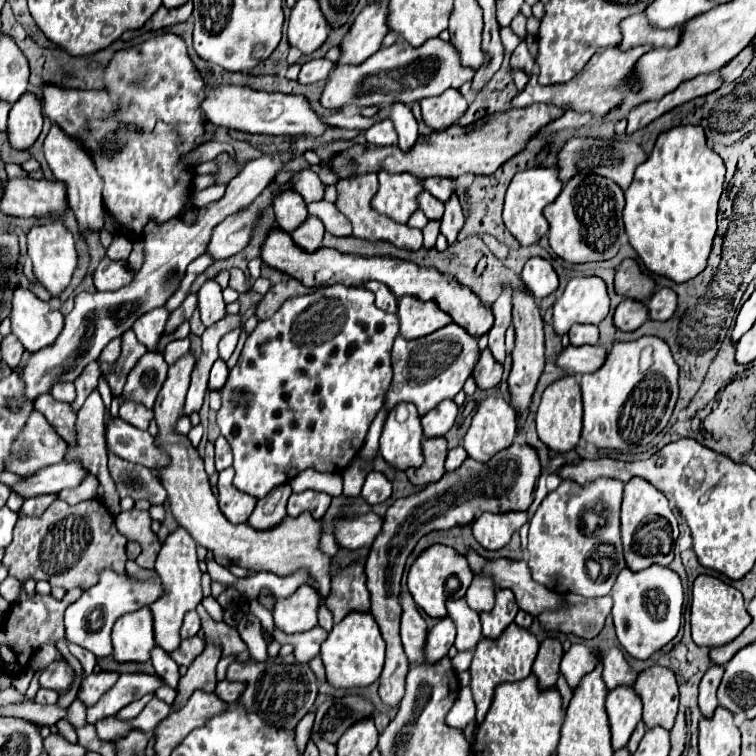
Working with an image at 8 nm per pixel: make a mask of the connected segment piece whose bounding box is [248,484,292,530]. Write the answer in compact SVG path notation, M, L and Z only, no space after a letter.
M288 484L282 486L282 498L278 502L278 506L274 508L272 514L264 514L264 504L266 504L266 498L258 500L248 524L254 528L254 530L272 530L272 526L278 526L284 518L286 518L286 502L292 494L292 488Z

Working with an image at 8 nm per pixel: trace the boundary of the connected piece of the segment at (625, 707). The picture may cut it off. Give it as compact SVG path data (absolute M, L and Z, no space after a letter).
M618 686L612 690L606 698L606 712L612 734L612 750L616 752L628 744L630 734L642 718L642 704L634 688Z

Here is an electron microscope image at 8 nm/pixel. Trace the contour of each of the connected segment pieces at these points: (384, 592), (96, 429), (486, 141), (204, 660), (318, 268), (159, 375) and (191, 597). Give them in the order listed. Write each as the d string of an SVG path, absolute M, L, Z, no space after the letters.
M512 444L510 448L496 454L496 458L488 462L476 462L472 458L464 460L462 468L454 472L446 472L436 484L428 484L424 490L410 494L406 498L396 500L386 516L382 534L376 536L370 554L364 564L366 586L372 602L372 616L380 628L380 634L386 642L386 664L380 676L380 698L384 704L398 706L404 696L404 678L408 674L408 660L400 642L400 582L404 574L406 560L414 550L416 542L434 532L434 530L450 530L454 526L472 524L480 514L504 514L504 512L524 512L534 500L536 482L540 476L540 462L536 450L528 444Z
M94 390L84 406L78 410L76 414L76 442L68 442L68 454L64 460L72 462L72 458L76 458L76 462L80 462L90 474L94 474L98 480L100 480L100 486L104 488L104 504L108 506L110 514L118 516L120 514L120 496L116 494L116 488L114 488L114 482L108 474L108 456L106 456L106 444L104 444L104 404L102 404L102 398L98 394L98 390Z
M526 106L526 108L510 108L498 116L492 116L492 120L480 128L480 130L470 130L466 132L462 126L450 126L448 130L442 132L432 132L430 136L420 136L418 142L410 152L402 152L398 146L386 146L386 148L362 148L362 146L352 146L346 152L338 154L330 162L330 170L338 172L342 178L352 178L352 176L362 176L368 172L378 172L386 170L390 174L396 172L410 172L418 178L452 178L456 180L462 174L494 174L498 166L502 166L508 158L516 156L526 144L532 134L538 134L546 122L554 122L564 114L566 110L556 110L556 106Z
M206 644L204 652L192 662L188 672L180 678L178 696L172 706L174 710L182 708L194 690L208 692L208 688L216 688L216 664L220 656L222 656L222 648L218 644Z
M284 230L270 232L270 236L266 238L266 242L262 246L262 260L264 260L264 264L304 282L304 286L308 286L308 288L332 286L332 284L362 286L368 280L376 280L376 282L386 284L388 290L396 298L414 296L424 302L434 300L440 310L450 314L452 320L458 322L458 326L464 326L464 330L468 330L468 334L472 334L474 338L488 334L494 324L494 314L492 314L490 306L486 306L482 300L478 300L478 296L472 290L468 290L466 286L456 282L456 278L440 274L436 268L430 268L430 266L416 266L414 262L386 258L386 256L364 258L364 256L356 256L356 254L342 254L334 248L318 248L316 252L308 254L308 252L300 250L292 242L290 234L286 234Z
M160 352L144 354L136 364L136 368L128 374L128 382L124 386L124 398L144 404L146 408L152 408L166 380L166 372L168 364L164 362Z
M174 530L162 544L162 550L156 558L158 576L166 584L166 596L154 602L150 606L152 620L154 620L154 640L156 646L160 646L166 652L174 652L180 646L180 626L186 612L194 610L202 602L202 586L200 586L200 568L198 568L198 556L196 556L196 542L194 538L184 530Z

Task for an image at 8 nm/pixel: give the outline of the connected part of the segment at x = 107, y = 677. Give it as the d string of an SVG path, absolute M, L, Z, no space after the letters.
M98 672L98 674L90 674L84 678L82 686L78 688L78 698L86 704L86 706L92 706L100 700L100 696L104 692L108 692L114 682L118 680L118 674L114 672Z

